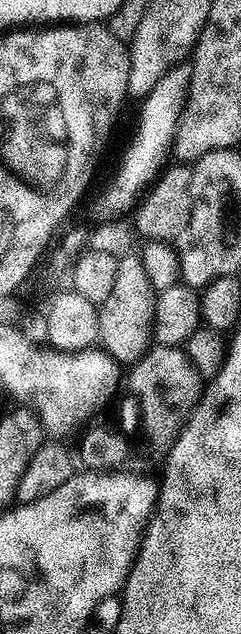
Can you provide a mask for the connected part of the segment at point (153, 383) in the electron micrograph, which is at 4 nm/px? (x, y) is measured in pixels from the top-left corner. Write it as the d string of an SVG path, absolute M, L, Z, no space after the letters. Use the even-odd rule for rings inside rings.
M157 344L148 350L143 359L131 366L129 373L130 389L143 390L145 402L149 407L147 425L140 429L141 434L154 450L165 452L172 447L193 407L200 401L204 378L189 361L183 348Z

